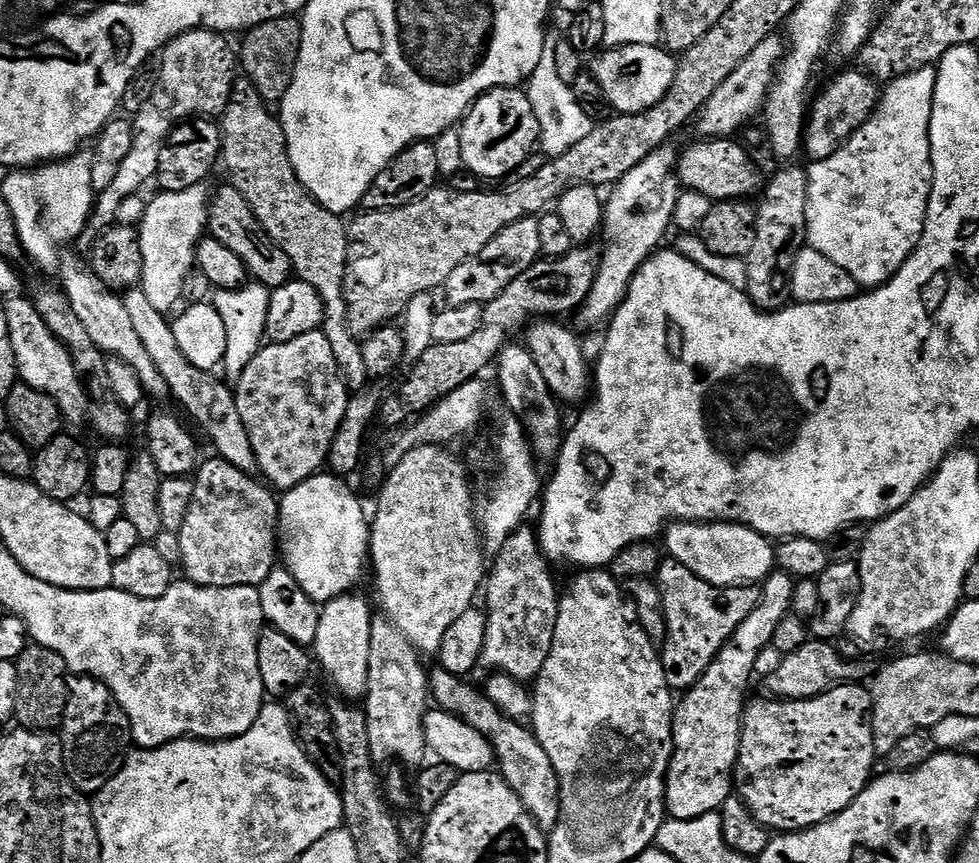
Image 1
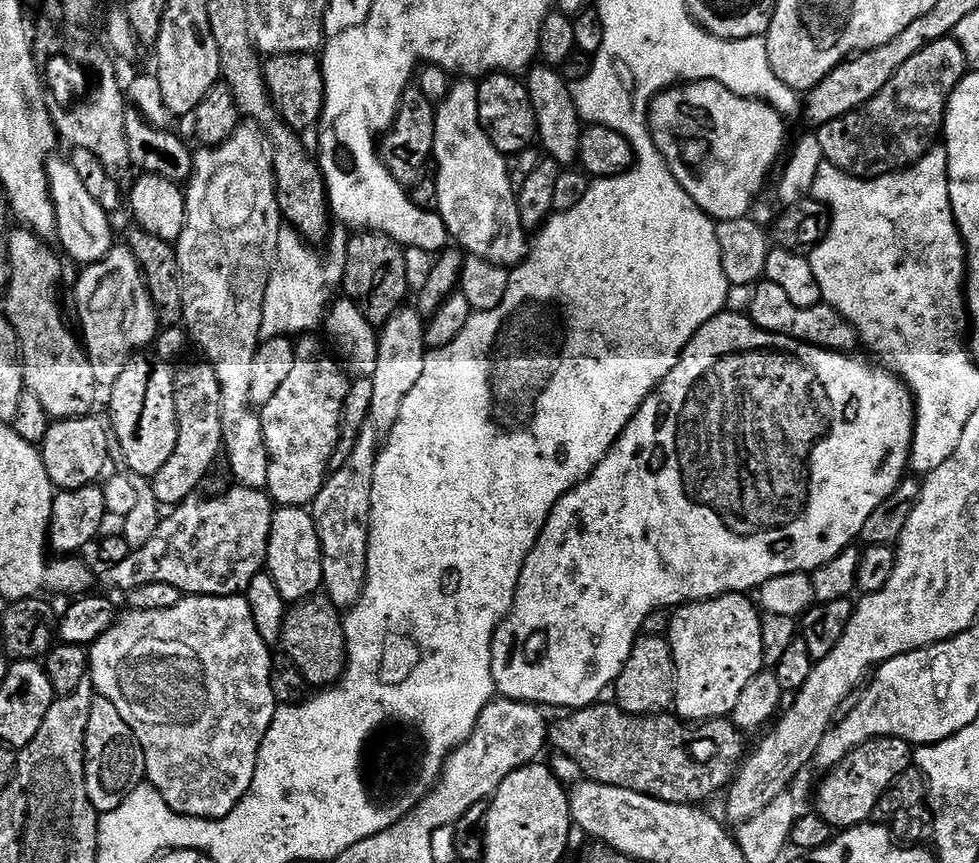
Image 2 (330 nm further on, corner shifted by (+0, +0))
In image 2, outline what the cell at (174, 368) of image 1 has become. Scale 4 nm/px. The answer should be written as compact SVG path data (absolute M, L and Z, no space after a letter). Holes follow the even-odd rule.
M49 159L48 162L48 185L52 201L56 207L56 235L60 240L59 247L64 247L63 255L77 260L77 265L87 266L98 264L114 246L112 240L112 220L108 213L104 212L99 199L95 198L82 186L78 173L72 165L71 159L56 160Z

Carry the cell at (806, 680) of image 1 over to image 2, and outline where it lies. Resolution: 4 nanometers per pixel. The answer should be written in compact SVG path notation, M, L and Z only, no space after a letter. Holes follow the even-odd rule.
M597 702L586 708L569 711L561 720L552 720L548 730L548 744L557 753L566 755L584 771L589 781L606 786L621 787L650 795L666 803L699 805L707 796L731 785L742 761L745 733L741 732L731 719L706 720L700 723L685 722L672 714L649 714L632 716L623 712L615 703Z

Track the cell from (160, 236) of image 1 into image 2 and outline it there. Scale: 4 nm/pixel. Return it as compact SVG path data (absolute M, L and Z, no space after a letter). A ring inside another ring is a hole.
M113 246L101 263L81 267L79 271L76 308L80 311L82 343L90 366L94 366L97 385L110 386L118 374L122 374L129 355L147 349L144 347L155 341L158 335L156 308L144 284L144 273L136 255L127 246Z

